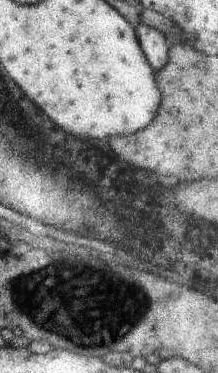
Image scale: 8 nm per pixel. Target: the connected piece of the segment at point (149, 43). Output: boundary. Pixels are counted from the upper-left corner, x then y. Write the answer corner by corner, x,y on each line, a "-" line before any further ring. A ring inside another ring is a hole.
136,24
135,30
140,47
154,71
160,71
168,63
168,47
166,36
156,28
146,24

